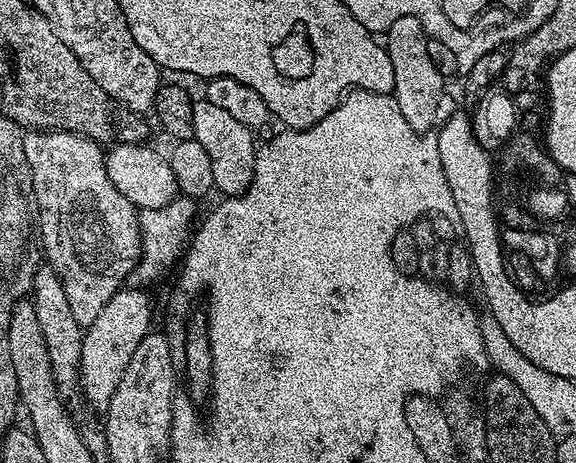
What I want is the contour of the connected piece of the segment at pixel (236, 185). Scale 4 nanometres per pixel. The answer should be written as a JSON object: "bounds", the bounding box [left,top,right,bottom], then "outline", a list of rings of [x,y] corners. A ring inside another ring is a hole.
{"bounds":[193,101,257,198],"outline":[[[196,101],[193,108],[194,140],[205,148],[209,156],[209,164],[213,164],[213,180],[215,190],[220,195],[236,198],[244,194],[255,175],[255,151],[257,141],[253,135],[252,127],[241,124],[233,116],[228,116],[224,110],[217,108],[206,101]]]}

